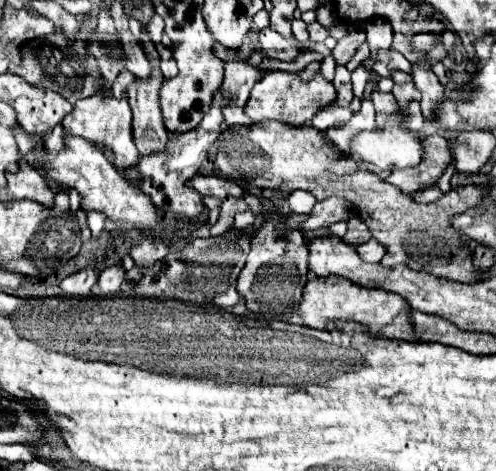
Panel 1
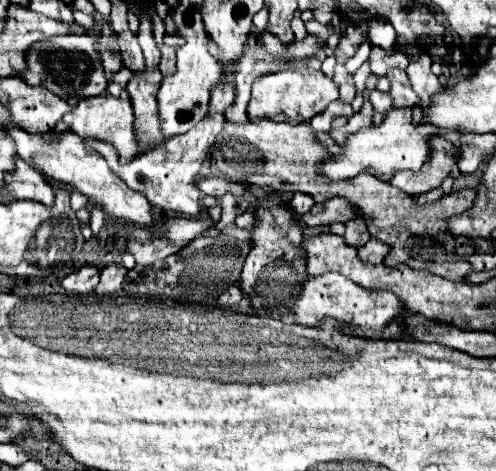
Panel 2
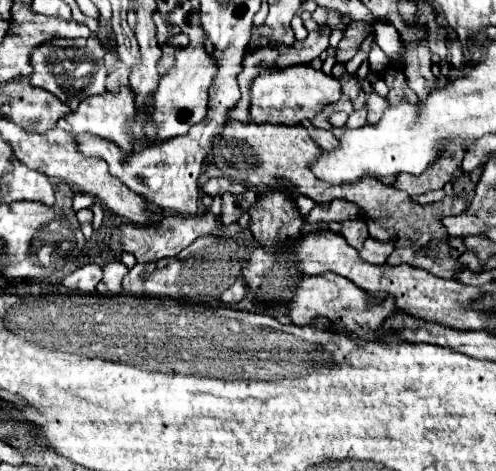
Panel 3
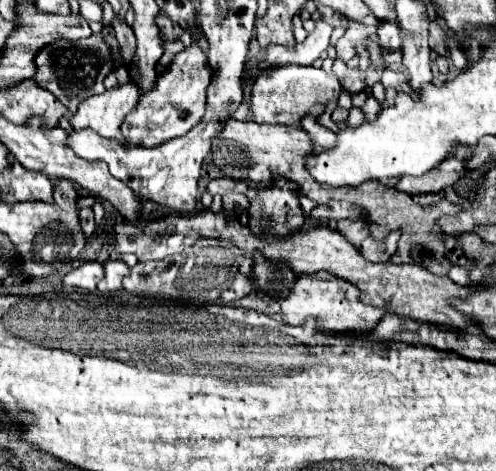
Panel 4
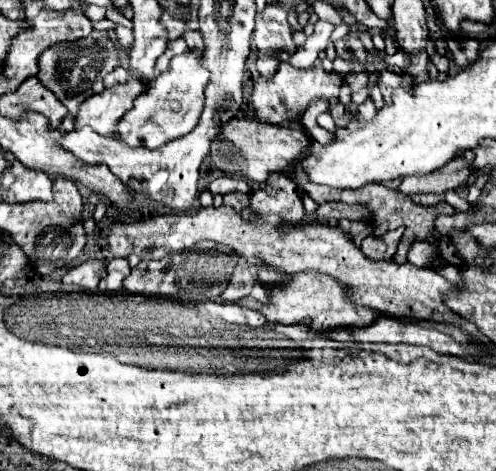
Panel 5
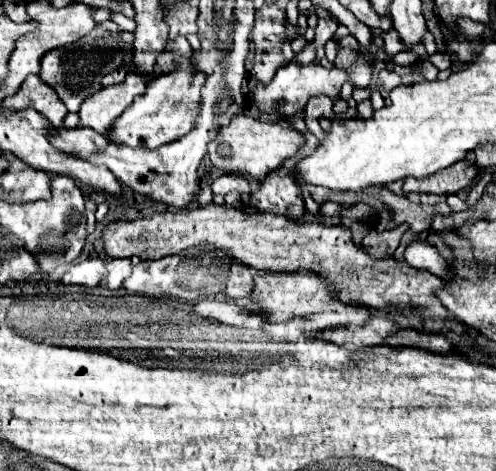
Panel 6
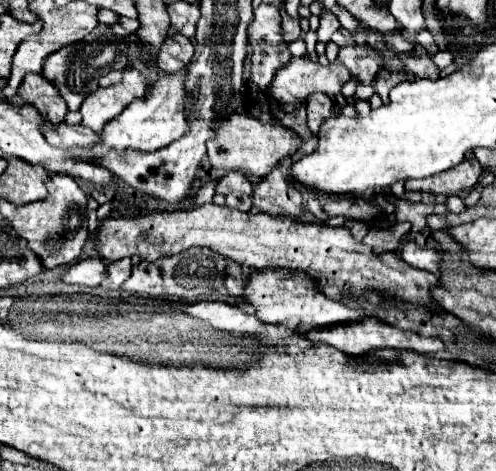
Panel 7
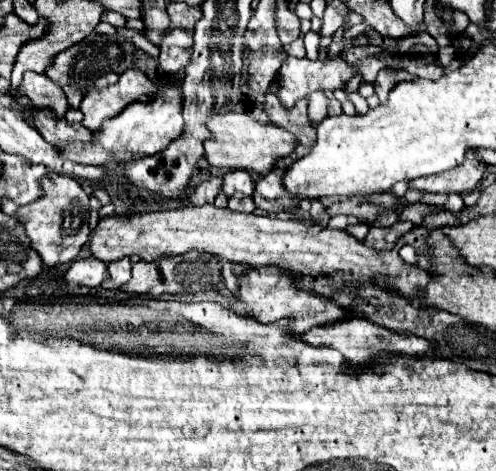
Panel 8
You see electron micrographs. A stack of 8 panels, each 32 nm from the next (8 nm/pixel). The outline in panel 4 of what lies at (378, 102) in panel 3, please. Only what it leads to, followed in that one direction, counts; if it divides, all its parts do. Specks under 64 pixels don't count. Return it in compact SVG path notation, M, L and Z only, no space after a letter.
M368 96L366 104L364 104L364 108L362 108L362 112L364 112L364 116L366 116L366 122L372 122L382 108L384 108L382 102L378 102L374 96Z

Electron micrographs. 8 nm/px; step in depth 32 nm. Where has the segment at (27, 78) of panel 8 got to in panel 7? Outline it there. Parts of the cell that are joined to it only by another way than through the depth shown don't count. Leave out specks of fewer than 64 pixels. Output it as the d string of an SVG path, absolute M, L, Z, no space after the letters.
M28 74L18 88L18 94L10 102L14 106L26 106L26 104L34 106L54 126L62 124L68 112L66 102L60 98L58 90L48 80L44 80L42 74Z

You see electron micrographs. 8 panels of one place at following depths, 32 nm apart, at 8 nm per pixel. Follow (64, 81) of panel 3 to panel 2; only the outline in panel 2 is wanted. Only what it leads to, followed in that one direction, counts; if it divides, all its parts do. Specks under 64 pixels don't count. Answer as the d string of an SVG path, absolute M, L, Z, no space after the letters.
M88 34L52 36L46 42L32 44L32 48L26 54L26 70L22 70L20 76L24 76L24 80L28 80L32 86L42 86L46 90L58 92L58 96L68 100L68 104L72 106L86 96L102 94L108 86L100 64L100 56L96 54Z

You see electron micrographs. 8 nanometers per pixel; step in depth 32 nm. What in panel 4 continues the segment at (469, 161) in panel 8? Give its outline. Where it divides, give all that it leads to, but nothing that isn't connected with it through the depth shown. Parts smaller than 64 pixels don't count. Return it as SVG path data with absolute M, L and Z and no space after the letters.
M458 146L456 154L450 154L442 164L428 170L426 174L414 178L414 176L402 176L396 184L398 190L408 192L410 196L418 196L424 192L440 192L446 186L454 186L460 176L466 174L464 160L470 156L468 146Z

